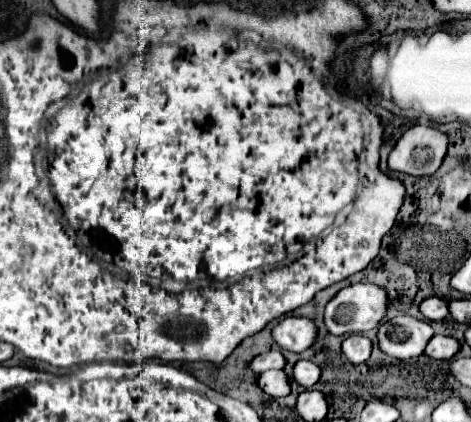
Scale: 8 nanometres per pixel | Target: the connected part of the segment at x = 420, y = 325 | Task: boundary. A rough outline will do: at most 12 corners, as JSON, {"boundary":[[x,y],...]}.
{"boundary":[[396,316],[378,326],[384,354],[408,360],[424,352],[434,330]]}

